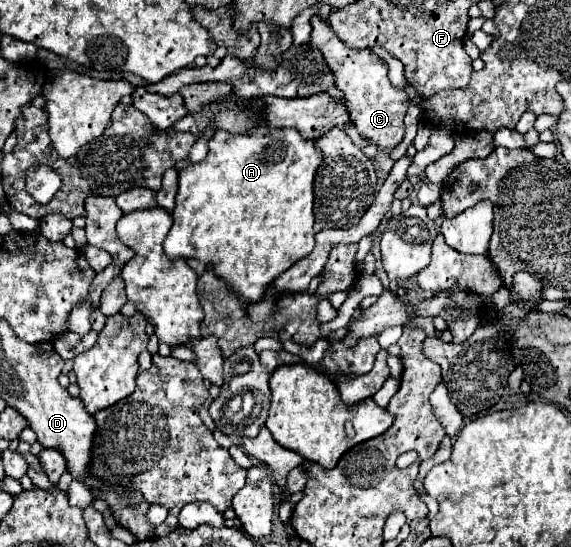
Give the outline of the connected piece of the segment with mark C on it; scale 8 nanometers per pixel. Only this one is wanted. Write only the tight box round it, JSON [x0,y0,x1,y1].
[310,17,410,151]

